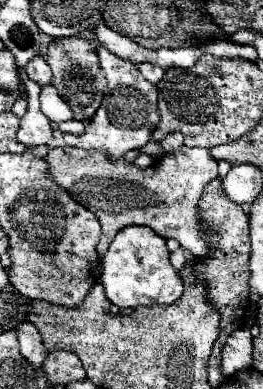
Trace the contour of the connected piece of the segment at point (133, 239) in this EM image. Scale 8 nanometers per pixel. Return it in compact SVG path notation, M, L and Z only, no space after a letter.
M126 226L118 232L102 256L102 274L98 282L110 304L118 308L136 308L136 304L174 304L184 292L182 278L170 264L166 240L146 226Z

